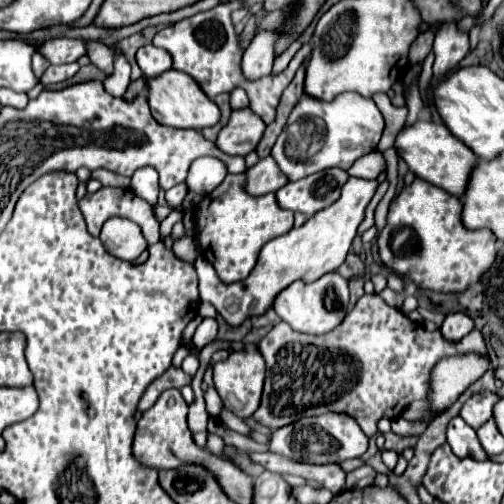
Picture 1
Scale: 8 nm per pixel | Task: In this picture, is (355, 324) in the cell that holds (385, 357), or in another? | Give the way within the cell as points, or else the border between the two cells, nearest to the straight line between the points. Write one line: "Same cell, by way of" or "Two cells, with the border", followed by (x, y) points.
Same cell, by way of (363, 348)

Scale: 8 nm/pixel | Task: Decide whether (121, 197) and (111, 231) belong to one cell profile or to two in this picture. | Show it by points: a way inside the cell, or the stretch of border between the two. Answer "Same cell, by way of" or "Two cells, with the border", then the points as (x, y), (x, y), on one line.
Two cells, with the border (98, 237), (106, 220), (113, 217), (122, 217), (128, 218), (128, 220), (132, 220), (132, 222), (136, 222), (140, 226), (142, 234), (149, 245)

